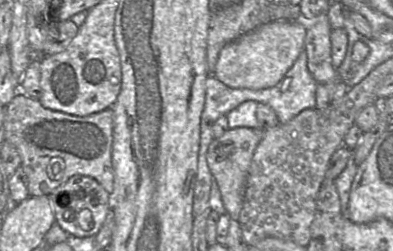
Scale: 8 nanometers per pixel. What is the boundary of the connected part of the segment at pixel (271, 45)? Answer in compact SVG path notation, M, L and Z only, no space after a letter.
M275 21L239 37L219 53L213 76L233 89L262 90L277 85L304 49L307 24L299 21Z

